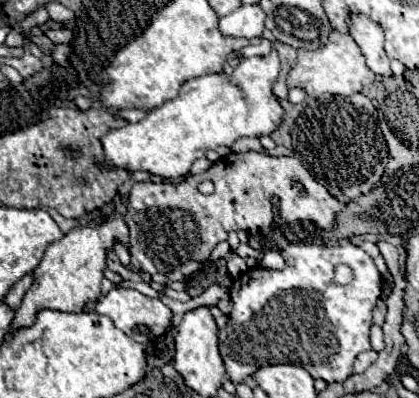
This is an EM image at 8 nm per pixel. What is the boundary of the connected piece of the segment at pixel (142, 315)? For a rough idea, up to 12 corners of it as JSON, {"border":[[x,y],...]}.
{"border":[[113,287],[97,303],[139,343],[163,337],[173,313],[159,299]]}

